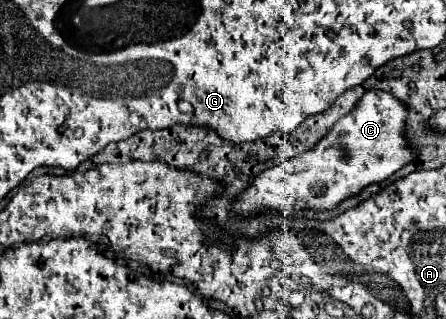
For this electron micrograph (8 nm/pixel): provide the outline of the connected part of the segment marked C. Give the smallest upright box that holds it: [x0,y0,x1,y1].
[232,90,414,214]

